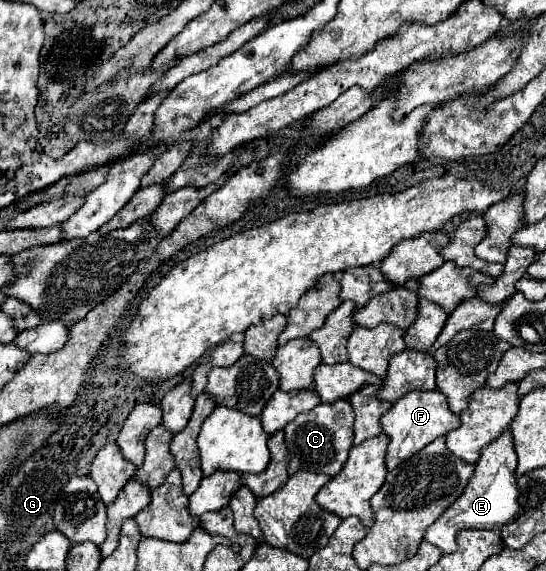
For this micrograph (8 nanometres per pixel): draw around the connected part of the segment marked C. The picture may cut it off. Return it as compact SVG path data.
M347 399L329 405L319 403L315 409L297 415L297 419L285 427L285 445L291 457L289 475L295 475L297 471L313 471L335 477L343 469L353 445L353 419L355 415Z

